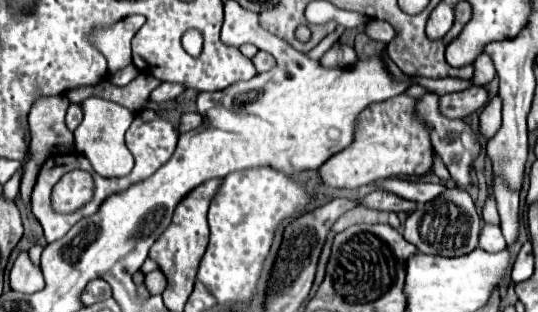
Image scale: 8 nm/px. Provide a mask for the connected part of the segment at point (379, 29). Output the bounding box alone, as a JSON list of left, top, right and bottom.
[365,20,397,44]

